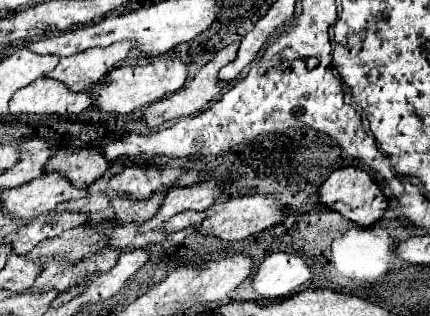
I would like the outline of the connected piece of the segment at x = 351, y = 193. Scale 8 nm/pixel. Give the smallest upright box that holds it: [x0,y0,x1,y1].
[318,167,388,227]

